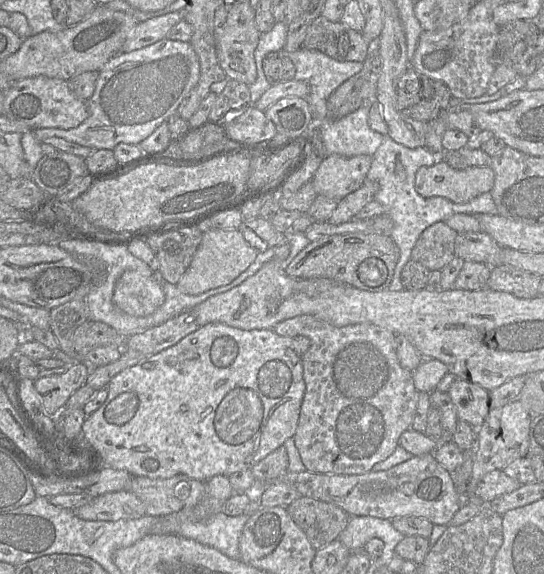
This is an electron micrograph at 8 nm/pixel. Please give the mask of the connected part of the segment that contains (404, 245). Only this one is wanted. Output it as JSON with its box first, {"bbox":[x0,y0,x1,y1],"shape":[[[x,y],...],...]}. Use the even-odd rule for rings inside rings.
{"bbox":[366,136,498,291],"shape":[[[389,136],[384,138],[383,143],[372,156],[370,169],[367,173],[366,180],[370,182],[378,182],[379,190],[375,198],[384,207],[384,214],[388,215],[393,221],[393,229],[390,237],[398,246],[400,257],[395,267],[393,279],[388,287],[390,291],[401,291],[404,289],[401,282],[401,272],[410,260],[412,249],[421,233],[432,224],[445,221],[453,214],[490,214],[497,215],[498,210],[493,201],[490,192],[485,192],[470,201],[463,204],[456,204],[443,197],[425,198],[420,196],[415,190],[415,178],[419,168],[423,166],[433,166],[438,161],[443,160],[442,155],[435,155],[424,147],[408,148],[402,144],[395,142]],[[400,161],[406,171],[406,179],[401,180],[397,175],[395,166]]]}

